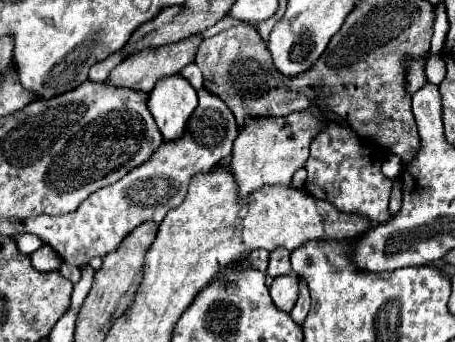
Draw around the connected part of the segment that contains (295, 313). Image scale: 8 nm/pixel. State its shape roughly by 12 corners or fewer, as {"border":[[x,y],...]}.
{"border":[[299,279],[299,299],[291,311],[301,325],[309,313],[309,287]]}

